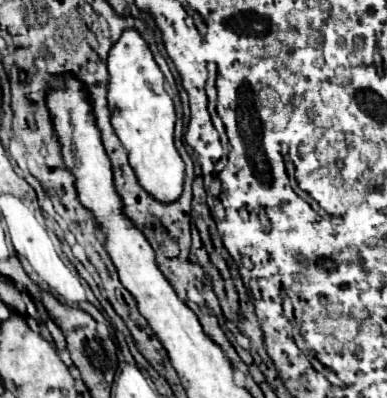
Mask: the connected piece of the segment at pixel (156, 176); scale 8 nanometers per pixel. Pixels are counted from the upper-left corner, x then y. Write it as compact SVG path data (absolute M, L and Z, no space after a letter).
M129 28L111 46L109 58L109 110L111 124L129 152L129 164L135 170L139 184L161 202L173 202L181 196L185 166L173 144L175 108L165 90L165 78L159 70L143 36Z

